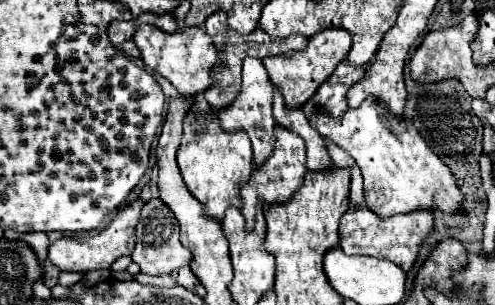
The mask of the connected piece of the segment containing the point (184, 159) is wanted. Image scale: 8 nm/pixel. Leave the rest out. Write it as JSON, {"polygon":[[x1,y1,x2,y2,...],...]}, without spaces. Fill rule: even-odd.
{"polygon":[[206,107,204,111,190,111,184,119,184,123,206,123,202,129,194,131,194,137,184,141,178,149,178,167,184,177,186,187,190,193,204,205,204,213,208,217,214,217,220,221,224,217,226,207,234,205,240,207,240,187,246,177,250,177,252,169,252,147,248,135,238,129,234,133,224,131,218,125,218,117,214,117,214,111]]}

